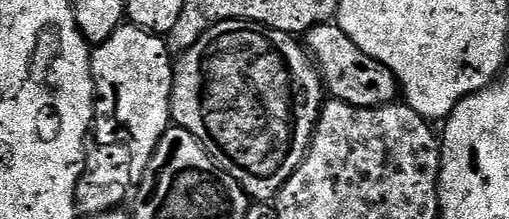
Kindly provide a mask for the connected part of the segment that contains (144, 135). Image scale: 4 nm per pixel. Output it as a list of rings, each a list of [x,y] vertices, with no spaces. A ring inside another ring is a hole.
[[[122,25],[114,32],[104,43],[95,44],[92,51],[92,79],[96,82],[96,116],[93,119],[93,132],[95,142],[102,144],[125,144],[129,147],[127,155],[128,164],[130,165],[130,179],[132,184],[139,185],[142,177],[145,176],[145,171],[148,168],[148,162],[152,160],[152,154],[156,151],[158,141],[164,134],[167,133],[172,118],[172,73],[174,70],[174,59],[168,50],[168,44],[159,35],[152,34],[151,31],[144,31],[140,27],[131,25]]]

